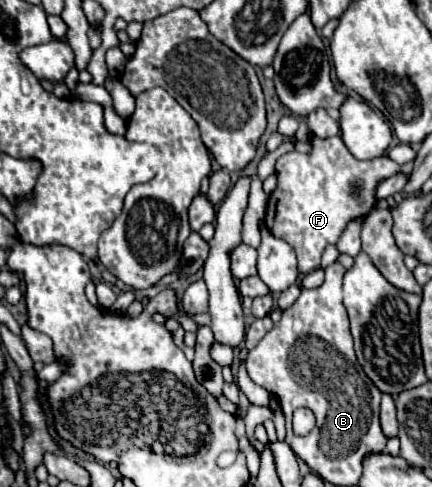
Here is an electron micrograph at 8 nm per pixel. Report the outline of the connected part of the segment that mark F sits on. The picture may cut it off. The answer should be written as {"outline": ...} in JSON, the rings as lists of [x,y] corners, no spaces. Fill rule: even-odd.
{"outline":[[[310,134],[308,154],[292,150],[276,160],[278,186],[268,198],[264,222],[276,238],[286,240],[294,248],[300,274],[308,274],[320,268],[320,256],[326,244],[338,242],[346,222],[372,210],[376,202],[376,186],[398,172],[400,166],[388,156],[362,162],[348,152],[340,136],[322,140]]]}

